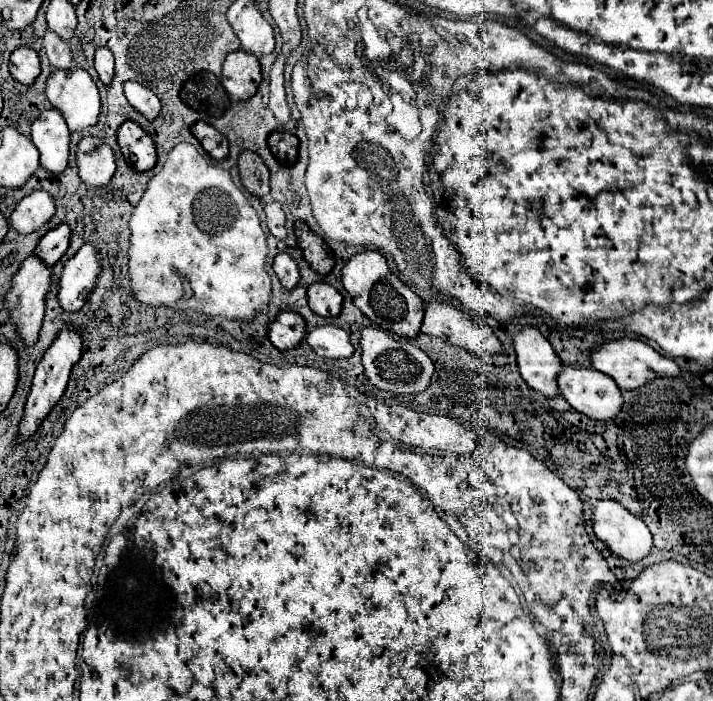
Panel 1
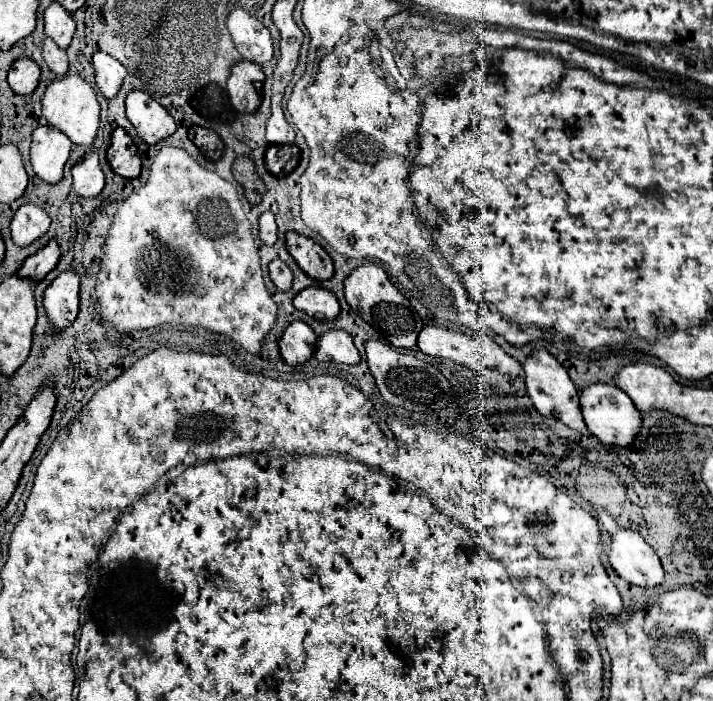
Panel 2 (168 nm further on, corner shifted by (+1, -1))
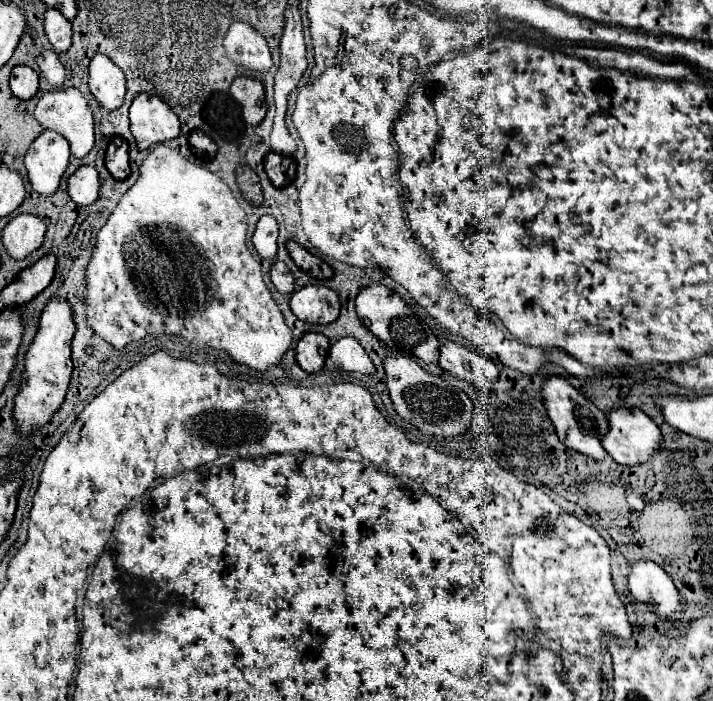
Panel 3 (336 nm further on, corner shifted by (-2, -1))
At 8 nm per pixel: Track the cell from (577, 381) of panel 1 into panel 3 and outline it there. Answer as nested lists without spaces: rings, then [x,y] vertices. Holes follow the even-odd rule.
[[[618,406],[612,408],[606,414],[608,420],[608,432],[600,438],[602,448],[620,464],[624,466],[634,466],[640,462],[646,462],[658,448],[660,448],[660,430],[654,424],[654,420],[650,416],[646,416],[640,408],[626,408],[626,406]]]

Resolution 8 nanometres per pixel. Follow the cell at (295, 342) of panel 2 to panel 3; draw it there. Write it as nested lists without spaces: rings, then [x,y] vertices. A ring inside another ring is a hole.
[[[306,332],[296,344],[296,362],[306,372],[318,372],[326,360],[330,340],[324,334]]]

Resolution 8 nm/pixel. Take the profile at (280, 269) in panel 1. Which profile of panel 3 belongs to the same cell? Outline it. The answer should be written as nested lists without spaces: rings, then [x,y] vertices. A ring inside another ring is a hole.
[[[274,262],[272,264],[272,270],[270,270],[270,278],[272,278],[272,284],[276,286],[276,290],[284,292],[284,294],[290,294],[294,292],[294,276],[292,272],[288,270],[288,266],[284,262]]]

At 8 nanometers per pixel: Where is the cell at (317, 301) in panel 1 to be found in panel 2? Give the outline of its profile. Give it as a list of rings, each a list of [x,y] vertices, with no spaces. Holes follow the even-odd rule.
[[[311,286],[301,290],[293,298],[293,306],[307,316],[319,318],[319,320],[335,320],[339,314],[339,302],[333,296],[333,292],[321,288],[321,286]]]

